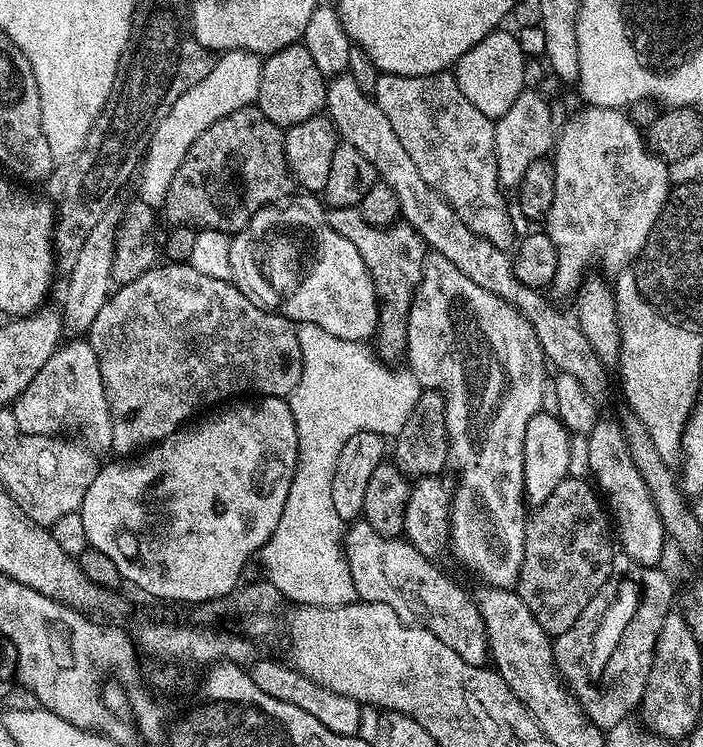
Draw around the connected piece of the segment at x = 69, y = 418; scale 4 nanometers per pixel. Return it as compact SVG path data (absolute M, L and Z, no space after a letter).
M72 338L72 341L61 343L56 349L56 353L34 374L34 382L22 390L20 397L10 405L10 410L14 414L14 422L18 422L20 431L35 436L58 436L61 434L72 434L68 432L80 431L85 441L89 445L105 443L106 425L109 423L108 418L108 395L104 389L102 380L102 370L98 362L98 354L89 346L87 339Z

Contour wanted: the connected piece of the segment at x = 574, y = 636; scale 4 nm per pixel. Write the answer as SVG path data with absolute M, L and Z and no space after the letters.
M639 566L629 567L629 572L624 572L621 576L612 574L597 593L590 598L589 604L582 610L581 616L572 625L570 630L566 630L552 640L552 653L556 659L556 669L560 671L560 678L568 685L568 690L572 697L580 703L580 709L585 712L590 722L598 726L601 730L607 730L623 720L629 719L633 713L640 707L640 701L643 698L643 692L647 686L647 676L650 674L651 664L654 662L655 643L658 642L658 634L662 628L662 622L665 621L668 612L674 608L674 596L672 600L672 580L663 572L663 567L642 568Z

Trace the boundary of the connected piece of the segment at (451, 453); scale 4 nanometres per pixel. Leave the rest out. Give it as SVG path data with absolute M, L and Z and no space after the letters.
M429 251L424 257L424 269L422 270L422 278L420 279L420 286L416 293L416 297L412 299L412 309L408 315L408 347L406 349L406 364L411 368L414 378L419 382L421 389L431 390L433 392L440 392L444 399L444 421L446 422L446 430L448 431L448 463L451 471L456 471L455 479L458 483L455 485L452 493L452 511L448 514L448 527L450 529L450 553L465 568L468 572L473 572L481 581L481 585L489 588L510 588L515 589L517 580L519 578L519 571L522 570L523 560L523 546L524 546L524 530L526 523L526 501L524 499L524 475L522 474L522 446L526 442L526 422L530 422L530 418L534 418L534 414L538 414L544 407L544 396L546 400L546 380L544 384L544 368L546 369L546 361L544 359L544 351L542 346L538 342L538 338L534 334L534 330L530 326L530 322L527 318L518 311L514 306L510 306L502 298L498 298L494 294L484 292L478 286L478 282L470 282L470 278L466 278L466 274L462 274L462 270L458 270L458 266L454 266L454 262L450 262L447 258L442 258L442 254L438 254L434 251Z

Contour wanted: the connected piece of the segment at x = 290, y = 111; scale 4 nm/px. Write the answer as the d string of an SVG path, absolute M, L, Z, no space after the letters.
M303 42L286 46L282 50L272 52L262 60L262 82L258 86L256 104L274 122L285 130L298 126L298 122L306 122L306 118L314 118L325 111L328 99L326 77L318 70L314 58L310 58L310 50L306 50Z

